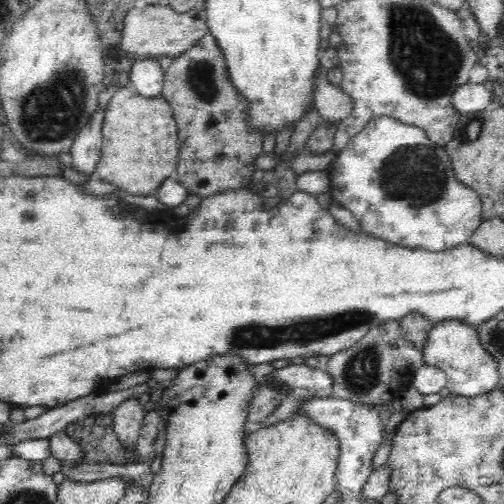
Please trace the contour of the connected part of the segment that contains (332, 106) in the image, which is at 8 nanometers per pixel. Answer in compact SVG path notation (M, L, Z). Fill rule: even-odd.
M318 66L312 72L312 101L319 110L321 118L330 118L342 121L350 112L350 100L338 87L330 84L328 69Z

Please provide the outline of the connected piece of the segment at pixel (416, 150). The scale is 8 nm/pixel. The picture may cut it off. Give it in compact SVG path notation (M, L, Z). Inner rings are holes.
M392 118L370 121L336 154L329 166L332 199L349 210L366 233L404 246L420 246L426 250L452 249L466 243L484 222L480 195L457 179L450 155L434 144L422 129L404 125Z

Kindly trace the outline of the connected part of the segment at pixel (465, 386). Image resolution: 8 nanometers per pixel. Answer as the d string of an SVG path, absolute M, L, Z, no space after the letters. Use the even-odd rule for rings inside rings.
M444 322L435 326L428 339L422 354L424 362L445 372L445 387L450 394L474 398L498 388L498 363L482 348L474 328L460 322Z

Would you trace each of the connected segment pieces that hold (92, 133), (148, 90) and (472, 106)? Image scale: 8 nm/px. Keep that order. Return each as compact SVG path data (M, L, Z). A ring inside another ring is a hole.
M98 106L88 118L86 126L78 131L69 152L73 158L71 168L90 175L94 174L103 145L102 129L105 125L106 108L103 110Z
M158 58L135 60L130 72L130 85L142 96L152 97L163 89L164 74Z
M466 82L453 94L453 105L461 115L486 109L492 102L492 89L489 83Z

